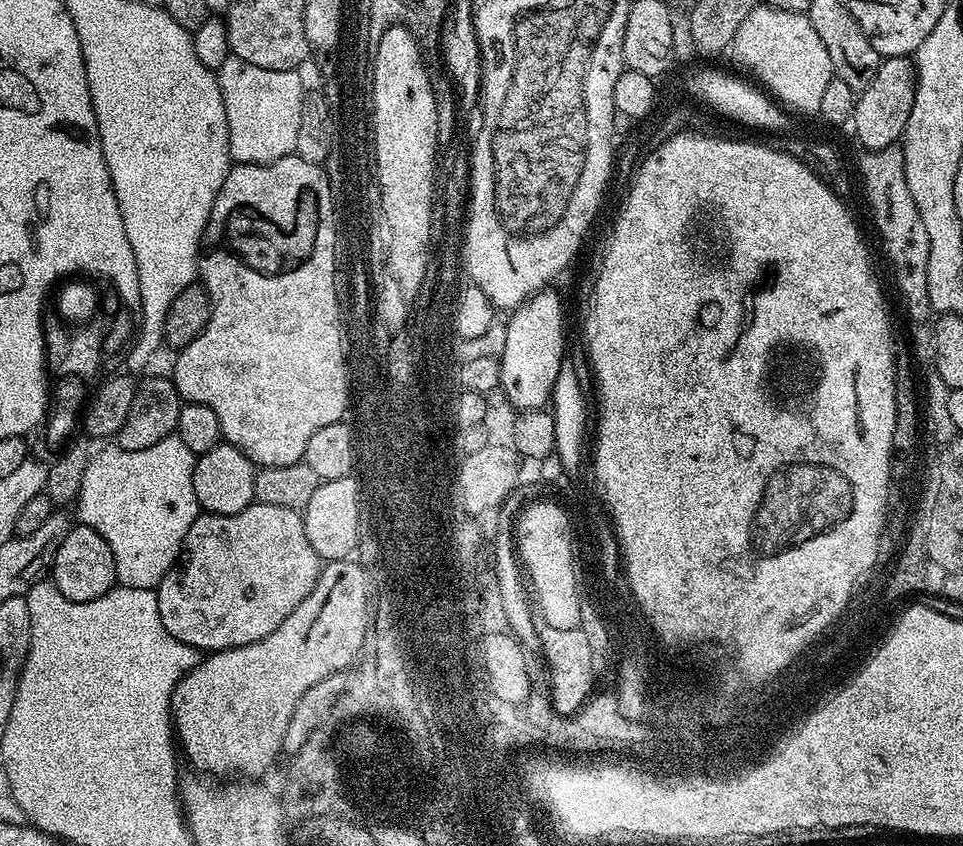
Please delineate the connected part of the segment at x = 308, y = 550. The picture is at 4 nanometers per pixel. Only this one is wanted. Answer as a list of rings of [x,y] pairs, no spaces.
[[[254,502],[249,508],[238,514],[229,516],[201,514],[196,517],[194,526],[190,526],[190,530],[186,534],[182,555],[162,578],[160,587],[155,589],[158,598],[158,614],[162,614],[162,626],[166,626],[166,630],[170,630],[170,634],[174,634],[174,638],[178,638],[178,642],[188,644],[191,648],[197,650],[205,648],[203,651],[211,654],[227,648],[246,646],[250,642],[258,642],[262,638],[266,638],[266,634],[274,634],[274,630],[278,630],[278,626],[282,626],[282,622],[286,622],[288,615],[304,601],[306,594],[310,594],[310,590],[314,590],[320,577],[321,567],[320,556],[314,550],[314,546],[310,546],[310,538],[306,538],[304,518],[297,509],[286,506],[266,506]]]

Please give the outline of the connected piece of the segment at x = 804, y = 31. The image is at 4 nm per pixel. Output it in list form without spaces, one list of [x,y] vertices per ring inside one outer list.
[[[757,3],[756,8],[750,10],[750,14],[746,14],[746,22],[742,22],[742,26],[738,26],[738,34],[734,34],[730,52],[731,55],[736,55],[737,62],[745,68],[743,71],[747,73],[749,77],[759,81],[759,83],[766,89],[768,95],[771,96],[777,104],[783,104],[789,113],[797,114],[796,112],[801,112],[804,116],[810,115],[811,112],[812,115],[819,113],[820,107],[822,106],[822,94],[825,92],[827,84],[832,81],[834,73],[832,70],[832,63],[830,62],[830,54],[826,54],[826,46],[822,46],[822,38],[818,38],[817,32],[814,31],[814,26],[810,26],[810,18],[805,13],[791,12],[790,10],[778,10],[777,8],[769,8],[767,3]]]

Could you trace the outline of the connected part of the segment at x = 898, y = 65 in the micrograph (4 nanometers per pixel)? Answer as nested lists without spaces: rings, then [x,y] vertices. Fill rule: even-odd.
[[[890,56],[881,59],[878,74],[874,74],[870,86],[857,95],[856,109],[850,121],[851,127],[856,127],[856,136],[865,144],[865,149],[881,151],[901,139],[914,104],[915,88],[916,65],[909,57]]]

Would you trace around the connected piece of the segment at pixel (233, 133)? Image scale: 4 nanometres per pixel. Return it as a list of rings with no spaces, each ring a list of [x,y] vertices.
[[[231,54],[226,58],[222,87],[230,154],[236,164],[269,164],[295,153],[298,125],[306,103],[306,89],[300,74],[296,70],[262,70],[262,66],[250,66],[250,62],[242,62],[242,58]]]

